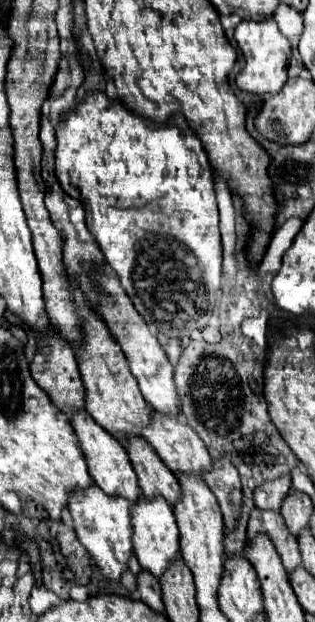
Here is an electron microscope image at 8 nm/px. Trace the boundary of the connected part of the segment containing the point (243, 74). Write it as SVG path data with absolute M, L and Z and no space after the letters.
M268 17L266 21L240 21L234 37L236 37L240 51L244 53L244 59L246 59L244 69L236 77L236 85L240 89L256 93L256 95L278 93L288 79L286 69L288 69L288 61L290 61L292 51L290 51L288 39L278 31L276 21L272 17Z

